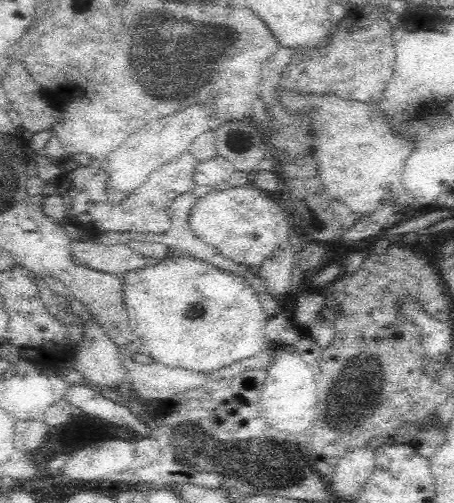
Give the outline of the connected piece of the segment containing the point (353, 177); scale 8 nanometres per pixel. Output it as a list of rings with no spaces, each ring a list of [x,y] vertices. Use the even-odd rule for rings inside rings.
[[[279,86],[276,88],[275,96],[282,101],[288,113],[308,114],[313,146],[311,154],[314,152],[316,158],[313,159],[318,160],[316,173],[329,200],[336,203],[341,211],[361,217],[372,214],[388,198],[400,200],[400,204],[404,200],[404,206],[412,202],[412,196],[404,190],[400,176],[406,158],[414,150],[414,142],[410,138],[398,136],[390,126],[390,120],[386,122],[386,118],[382,118],[382,110],[364,102],[342,100],[332,94],[300,96],[293,90],[285,90]]]

